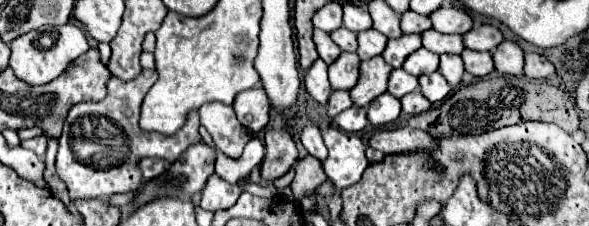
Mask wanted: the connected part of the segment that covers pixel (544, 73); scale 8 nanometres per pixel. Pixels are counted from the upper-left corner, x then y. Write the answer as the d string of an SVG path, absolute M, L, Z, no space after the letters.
M535 52L525 54L525 76L543 80L543 78L549 78L551 74L555 74L555 66L545 56Z

